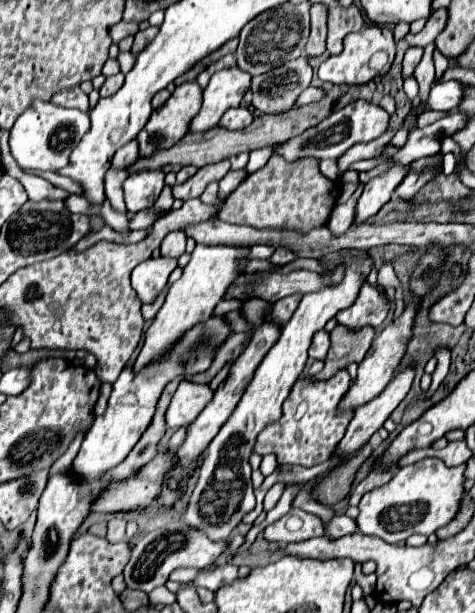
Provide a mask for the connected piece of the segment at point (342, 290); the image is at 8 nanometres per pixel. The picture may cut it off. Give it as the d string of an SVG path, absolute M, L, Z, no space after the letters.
M358 256L356 262L348 262L348 260L340 260L340 262L346 264L344 280L336 286L328 286L318 292L302 296L300 306L292 314L290 322L282 328L278 342L264 356L262 364L258 366L250 386L242 394L232 416L226 420L226 424L220 428L220 432L206 448L206 456L198 468L198 480L190 492L190 500L182 514L182 522L190 524L196 530L206 532L210 540L228 540L230 534L236 530L236 526L242 522L242 518L250 510L254 510L256 502L254 502L254 488L250 480L252 470L248 458L254 452L258 432L262 432L266 424L282 416L282 404L306 366L308 346L314 332L324 328L330 318L334 318L342 308L348 308L356 300L360 284L372 268L372 262L364 260L364 256Z

